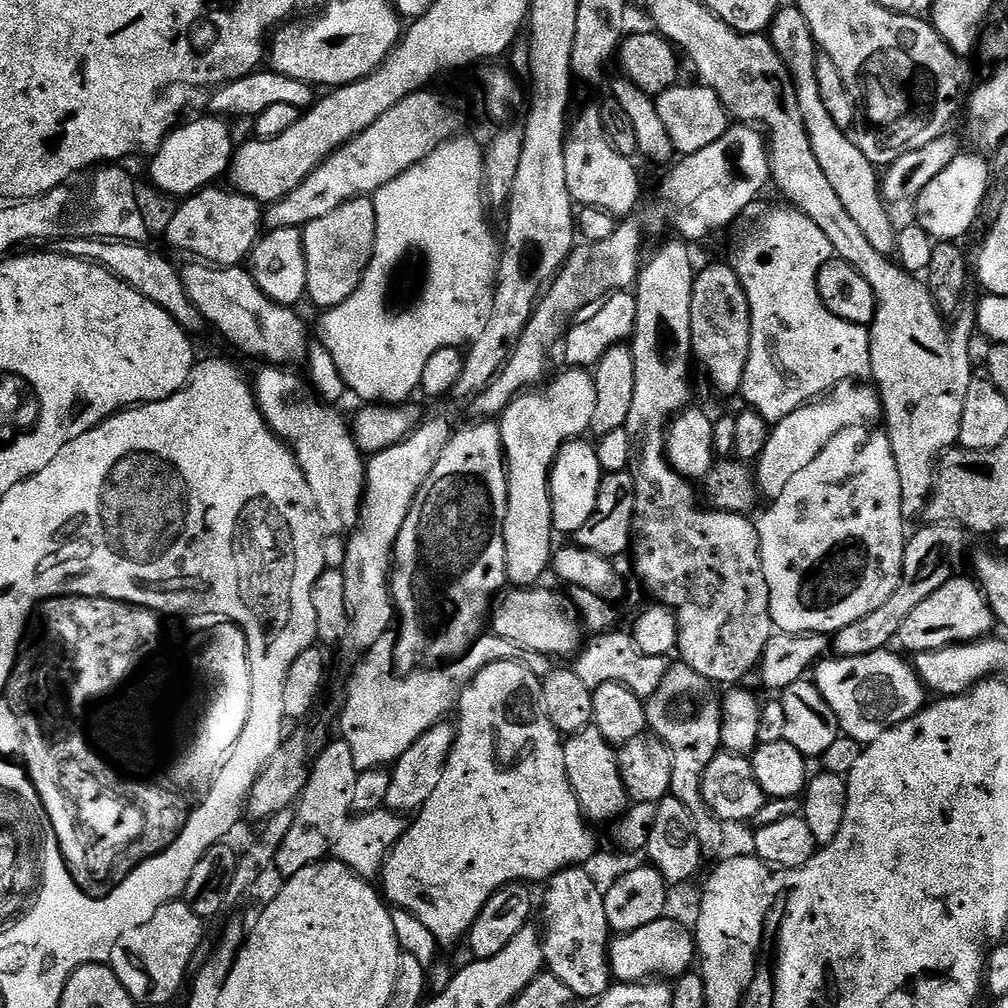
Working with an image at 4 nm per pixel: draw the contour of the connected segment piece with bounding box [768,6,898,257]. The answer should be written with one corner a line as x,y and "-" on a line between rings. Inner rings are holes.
781,7
768,29
768,37
790,70
803,125
806,126
807,137
810,138
814,158
818,158
818,166
822,166
822,174
826,174
830,186
834,186
835,192
838,193
842,206
846,206
846,214
854,218
855,224
862,229
862,234
866,234
874,250
878,250
878,254
891,257
896,251
898,228
897,225
892,225
892,220
888,217
889,205
880,194
881,177
878,175
877,165
872,164
870,158
862,154
862,150
858,150
855,139
845,129
840,128
838,122
834,122
830,110
822,102
822,76
821,73
816,73
818,49
809,24
799,7

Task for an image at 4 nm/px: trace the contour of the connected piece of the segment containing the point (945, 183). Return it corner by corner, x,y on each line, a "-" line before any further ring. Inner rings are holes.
967,154
956,156
954,162
950,162
950,166
946,166
946,170
942,170
942,174
938,174
934,182
930,182
930,186
923,188
914,201
915,223
919,224
922,230
926,230
926,234
930,234
933,241
960,242
960,239
976,224
976,215
979,214
980,207
988,196
988,164
984,161
987,159
983,155
972,155
976,156
967,156

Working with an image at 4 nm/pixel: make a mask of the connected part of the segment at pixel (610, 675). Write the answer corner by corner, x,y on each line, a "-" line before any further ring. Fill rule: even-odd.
616,631
599,633
589,644
587,641
575,659
574,671
592,691
606,684
622,684
636,697
646,702
662,684
662,679
670,667
669,661
664,656
643,655
636,648
635,637
631,633

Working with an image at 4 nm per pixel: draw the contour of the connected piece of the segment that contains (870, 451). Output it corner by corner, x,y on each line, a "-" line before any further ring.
872,426
847,428
842,430
830,442
826,442
822,454
810,462
786,482
782,494
778,494
776,500
767,505
768,509
761,514
760,520
755,521
756,533
760,539
760,570
764,574
764,585
768,588
768,610
773,625
781,632
822,632
835,634
846,626
858,622
858,618
866,618
886,598
890,598
892,591
896,589
896,582
900,579
900,571
904,565
904,545
906,543
906,531
904,524
906,517
902,514
902,482
898,482
898,466
894,466
894,450
890,450
887,431
879,430

